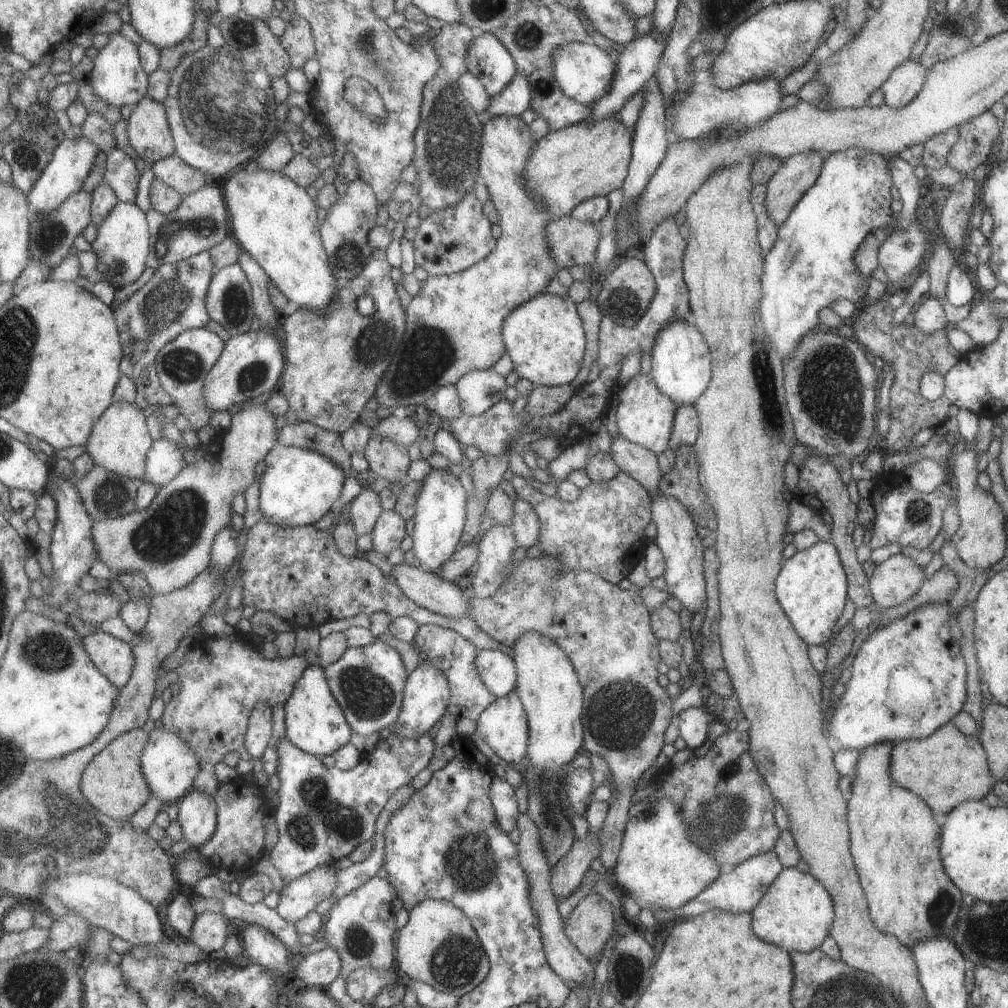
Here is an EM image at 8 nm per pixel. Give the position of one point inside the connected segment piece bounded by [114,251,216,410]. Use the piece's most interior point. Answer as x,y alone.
174,301

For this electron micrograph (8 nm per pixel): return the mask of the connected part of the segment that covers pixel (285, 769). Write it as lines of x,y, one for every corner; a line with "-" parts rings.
427,732
407,738
391,733
379,739
372,749
349,770
342,771
337,767
327,767
321,758
306,751
299,750
286,735
282,735
273,746
277,751
276,774
279,779
277,790
278,804
273,808
273,816
278,829
278,840
270,850
270,862
282,879
283,886
292,878
306,873
318,866
333,864
348,854
362,842
372,840
375,832
375,821
383,810
387,799
398,788
408,785
411,779
426,768
433,756
433,739

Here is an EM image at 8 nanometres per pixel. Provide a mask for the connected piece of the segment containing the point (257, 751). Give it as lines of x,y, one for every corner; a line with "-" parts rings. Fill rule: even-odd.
261,701
250,712
250,720
243,737
243,749
251,758
259,758
271,744
270,739
271,709
265,701

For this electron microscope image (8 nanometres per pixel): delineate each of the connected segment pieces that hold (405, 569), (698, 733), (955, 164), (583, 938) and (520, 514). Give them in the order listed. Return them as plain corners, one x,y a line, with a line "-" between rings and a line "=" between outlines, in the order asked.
399,563
392,566
390,576
395,579
401,592
420,607
426,608
435,614
444,617
458,617
460,614
470,615
467,605
468,592
462,592
451,581
444,581
437,575
407,563
=
703,706
682,710
678,712
677,718
678,736
684,740
686,748
691,751
705,742
709,725
715,721
715,718
708,714
=
990,110
958,126
958,139
947,153
946,164
964,174
972,172
979,164
986,164
1000,126
=
592,892
581,899
571,910
569,915
562,919
562,927
566,939
589,961
595,961
602,952
606,940
612,936
613,912
609,902
599,894
=
516,496
514,500
510,527
517,545
524,550
535,546
539,534
538,516
533,507
521,497

